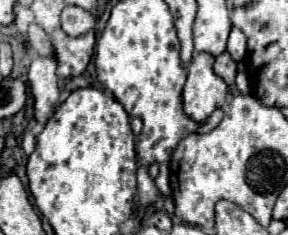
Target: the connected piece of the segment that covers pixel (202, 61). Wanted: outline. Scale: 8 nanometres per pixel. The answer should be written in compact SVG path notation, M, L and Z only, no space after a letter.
M199 52L187 68L187 82L183 86L183 110L193 120L205 120L215 108L225 104L227 84L213 72L215 58Z

